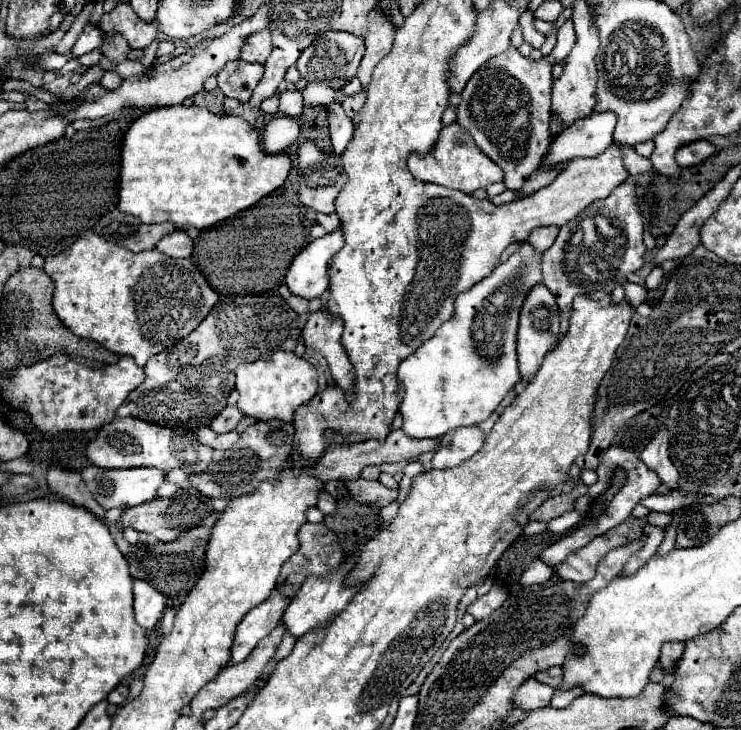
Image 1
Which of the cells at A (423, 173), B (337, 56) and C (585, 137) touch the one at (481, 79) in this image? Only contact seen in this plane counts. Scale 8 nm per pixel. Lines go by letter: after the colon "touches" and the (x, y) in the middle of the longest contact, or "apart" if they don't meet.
A: touches (481, 149)
B: apart
C: touches (547, 151)

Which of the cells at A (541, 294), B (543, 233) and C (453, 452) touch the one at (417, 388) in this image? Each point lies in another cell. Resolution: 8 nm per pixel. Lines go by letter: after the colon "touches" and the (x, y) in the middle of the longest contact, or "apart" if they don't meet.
A: touches (517, 328)
B: touches (534, 246)
C: touches (459, 427)

